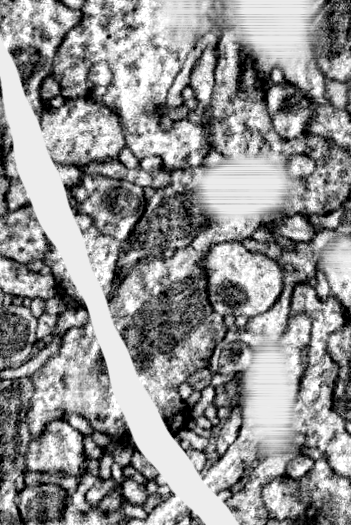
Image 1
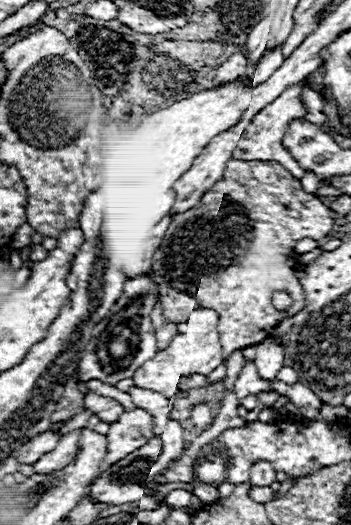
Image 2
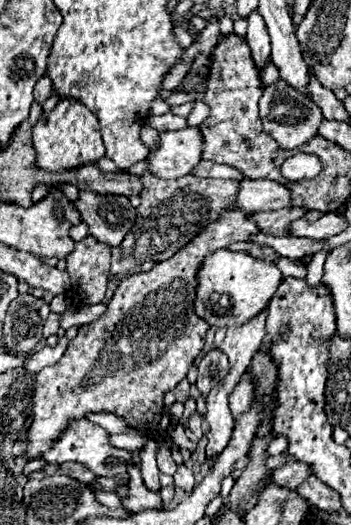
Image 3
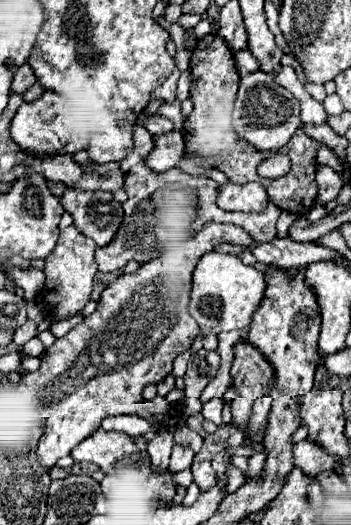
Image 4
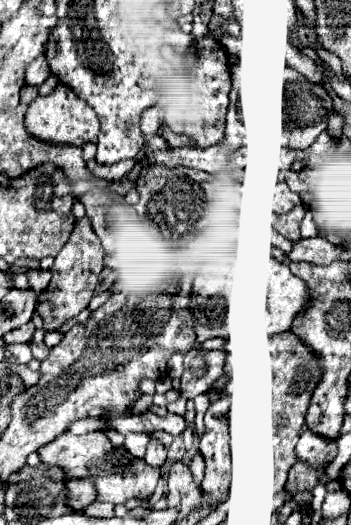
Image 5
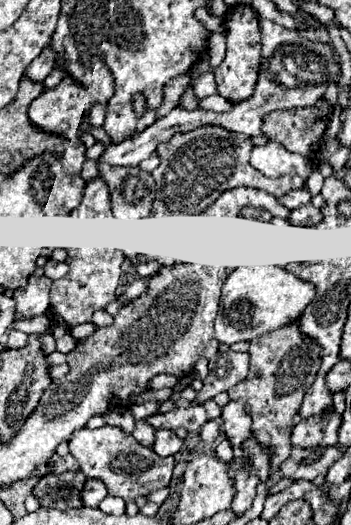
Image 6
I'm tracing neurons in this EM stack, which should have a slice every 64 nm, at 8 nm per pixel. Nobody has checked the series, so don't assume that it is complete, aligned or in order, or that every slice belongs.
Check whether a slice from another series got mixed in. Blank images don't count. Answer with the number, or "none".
2

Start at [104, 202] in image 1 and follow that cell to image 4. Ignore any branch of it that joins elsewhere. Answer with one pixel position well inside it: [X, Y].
[99, 215]

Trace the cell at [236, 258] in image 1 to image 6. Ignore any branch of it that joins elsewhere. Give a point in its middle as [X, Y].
[257, 299]

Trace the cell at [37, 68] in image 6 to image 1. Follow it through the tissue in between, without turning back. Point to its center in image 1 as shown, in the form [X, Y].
[50, 89]

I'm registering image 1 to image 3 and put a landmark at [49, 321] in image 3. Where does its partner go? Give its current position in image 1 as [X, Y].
[39, 326]

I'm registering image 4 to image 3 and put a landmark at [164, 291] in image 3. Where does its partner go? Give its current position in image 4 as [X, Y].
[152, 291]

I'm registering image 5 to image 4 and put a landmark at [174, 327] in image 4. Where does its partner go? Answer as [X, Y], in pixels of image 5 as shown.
[169, 326]

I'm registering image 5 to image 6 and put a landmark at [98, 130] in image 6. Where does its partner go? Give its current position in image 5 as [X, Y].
[89, 162]

